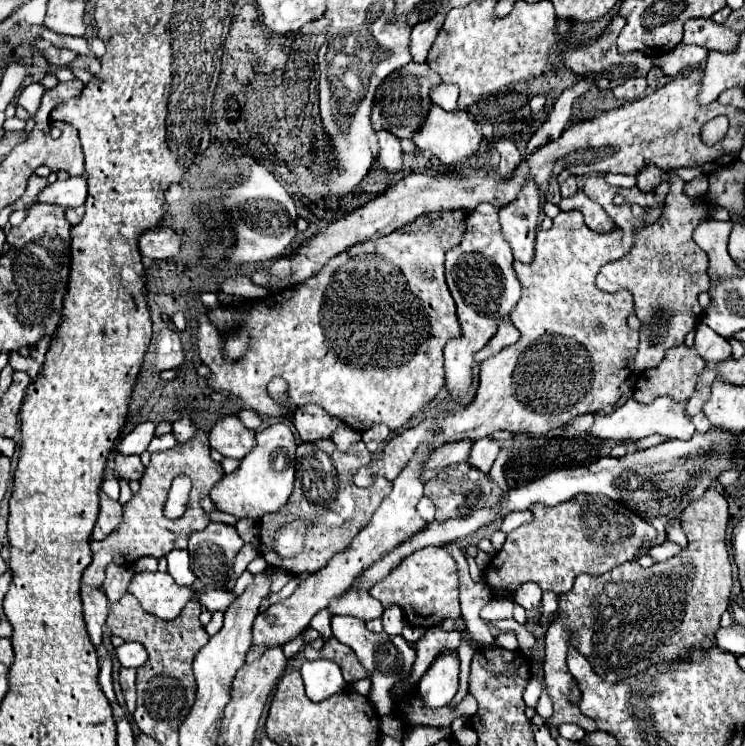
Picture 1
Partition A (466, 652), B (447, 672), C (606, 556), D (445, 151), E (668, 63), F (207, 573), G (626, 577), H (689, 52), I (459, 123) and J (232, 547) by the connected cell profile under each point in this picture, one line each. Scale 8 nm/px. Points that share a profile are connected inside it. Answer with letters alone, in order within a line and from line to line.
A
B
C
D I
E H
F J
G

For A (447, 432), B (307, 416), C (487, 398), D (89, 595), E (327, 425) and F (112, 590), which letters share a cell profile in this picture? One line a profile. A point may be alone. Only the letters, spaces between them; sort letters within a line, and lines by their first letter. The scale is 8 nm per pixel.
A C
B E
D
F

